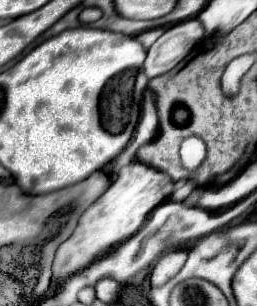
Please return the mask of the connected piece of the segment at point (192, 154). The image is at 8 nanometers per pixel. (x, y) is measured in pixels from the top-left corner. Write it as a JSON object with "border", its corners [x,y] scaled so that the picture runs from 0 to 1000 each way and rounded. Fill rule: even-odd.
{"border":[[[763,444],[724,451],[724,458],[708,464],[700,510],[708,510],[708,536],[716,536],[716,549],[732,549],[732,556],[763,556],[763,549],[786,536],[794,510],[802,510],[802,471],[794,471],[778,451],[763,451]]]}

